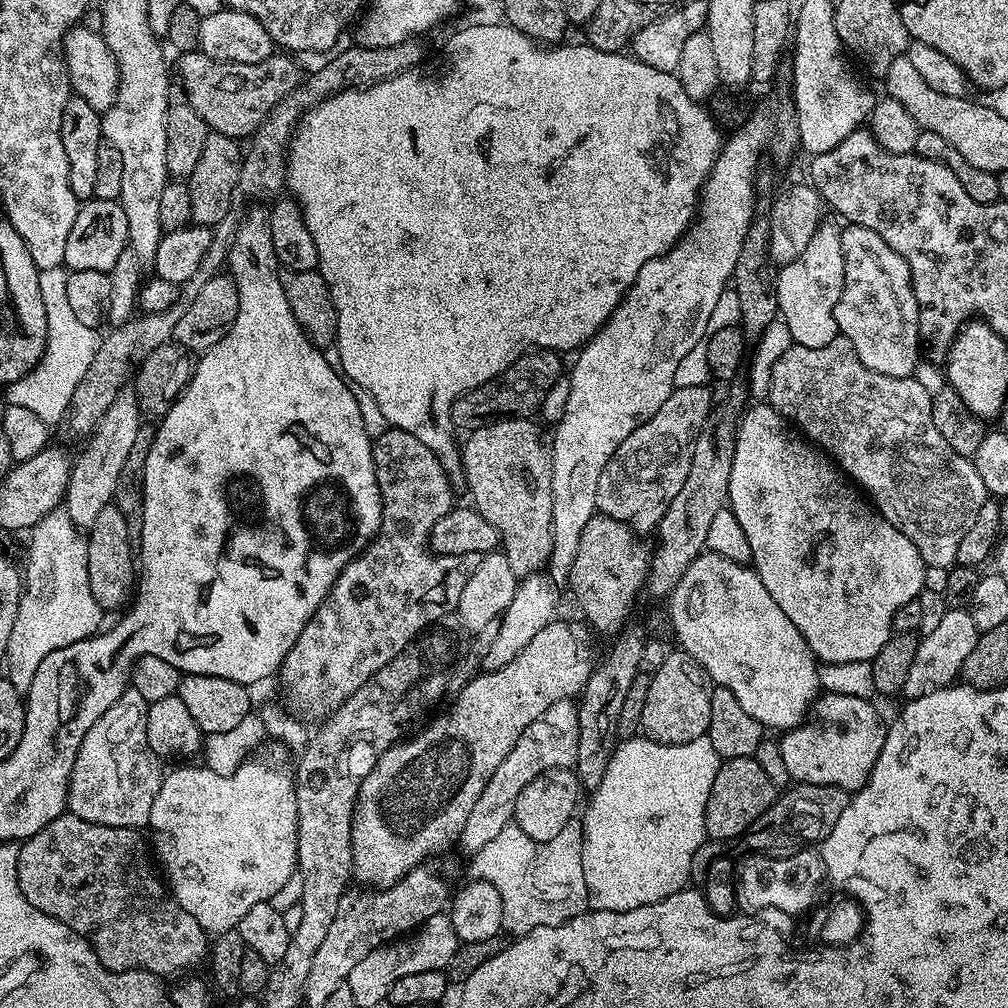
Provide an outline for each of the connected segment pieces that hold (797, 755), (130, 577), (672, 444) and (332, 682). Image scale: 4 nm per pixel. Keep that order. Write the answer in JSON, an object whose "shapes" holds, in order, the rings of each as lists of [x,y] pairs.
{"shapes":[[[[825,691],[817,695],[806,722],[796,728],[789,728],[779,737],[782,758],[786,758],[786,770],[793,781],[801,784],[821,784],[822,786],[838,786],[853,794],[863,786],[874,770],[874,762],[878,762],[878,754],[882,754],[885,721],[880,721],[871,699],[850,697],[847,694],[836,694]]],[[[115,503],[107,504],[98,513],[98,518],[94,518],[91,528],[87,529],[90,594],[94,594],[94,602],[98,602],[101,610],[123,609],[133,595],[138,583],[138,560],[134,555],[133,536],[133,529],[129,528],[126,518],[122,518],[122,510],[118,510]]],[[[688,384],[672,389],[670,398],[658,406],[658,414],[650,418],[638,430],[614,450],[610,462],[606,462],[606,470],[602,470],[602,478],[596,491],[596,507],[603,515],[620,520],[632,529],[633,533],[641,534],[650,528],[655,529],[660,523],[662,514],[668,509],[668,504],[682,490],[682,482],[686,482],[686,474],[690,474],[690,458],[694,458],[694,442],[703,430],[704,423],[714,411],[714,399],[700,384]]],[[[432,554],[422,559],[421,563],[424,566],[424,576],[420,576],[420,580],[416,580],[416,584],[412,584],[404,596],[396,596],[396,576],[388,576],[388,580],[384,580],[384,588],[380,588],[380,568],[372,568],[368,560],[353,556],[352,561],[340,571],[334,586],[328,591],[328,597],[318,606],[310,622],[306,622],[302,634],[298,634],[298,642],[294,642],[290,654],[286,654],[280,663],[278,681],[284,687],[283,703],[292,716],[304,722],[327,720],[375,672],[399,656],[421,633],[431,629],[435,620],[442,619],[451,608],[453,611],[459,605],[462,590],[469,580],[471,561],[463,556]]]]}

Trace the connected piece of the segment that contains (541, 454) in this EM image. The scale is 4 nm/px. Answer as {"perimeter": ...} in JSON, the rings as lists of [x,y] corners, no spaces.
{"perimeter":[[[496,418],[481,423],[460,448],[462,481],[476,509],[500,535],[500,548],[518,578],[541,571],[552,553],[552,454],[528,418]]]}

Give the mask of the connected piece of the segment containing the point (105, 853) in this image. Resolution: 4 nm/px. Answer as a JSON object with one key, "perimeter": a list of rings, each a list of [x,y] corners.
{"perimeter":[[[71,814],[59,816],[19,845],[18,882],[30,906],[84,937],[98,954],[102,966],[110,971],[129,972],[131,968],[142,968],[161,978],[175,977],[195,969],[192,968],[195,964],[205,963],[210,936],[173,898],[161,873],[154,867],[145,837],[143,840],[140,835],[134,828],[102,826]]]}

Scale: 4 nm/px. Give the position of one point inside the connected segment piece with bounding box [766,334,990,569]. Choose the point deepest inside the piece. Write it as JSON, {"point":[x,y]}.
{"point":[879,429]}

